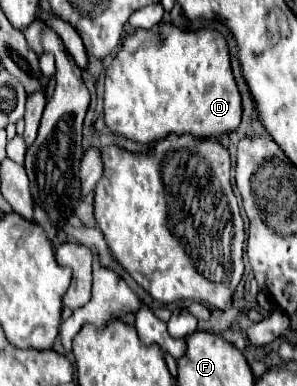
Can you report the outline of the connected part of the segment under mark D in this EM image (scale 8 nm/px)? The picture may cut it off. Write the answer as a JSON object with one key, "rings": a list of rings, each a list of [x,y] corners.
{"rings":[[[159,22],[151,28],[137,28],[131,36],[125,38],[121,50],[113,56],[109,68],[107,68],[107,76],[105,76],[105,106],[103,106],[103,116],[105,116],[105,124],[107,128],[113,132],[113,134],[119,134],[119,136],[125,136],[129,140],[135,140],[135,142],[157,142],[161,138],[167,138],[169,134],[191,134],[193,138],[219,138],[221,134],[227,134],[227,132],[233,132],[239,122],[241,122],[241,94],[237,90],[237,84],[235,84],[235,78],[233,78],[233,72],[231,72],[231,62],[229,62],[229,50],[227,50],[227,42],[225,38],[215,32],[215,30],[183,30],[183,28],[177,28],[173,24],[165,24],[165,22]]]}

